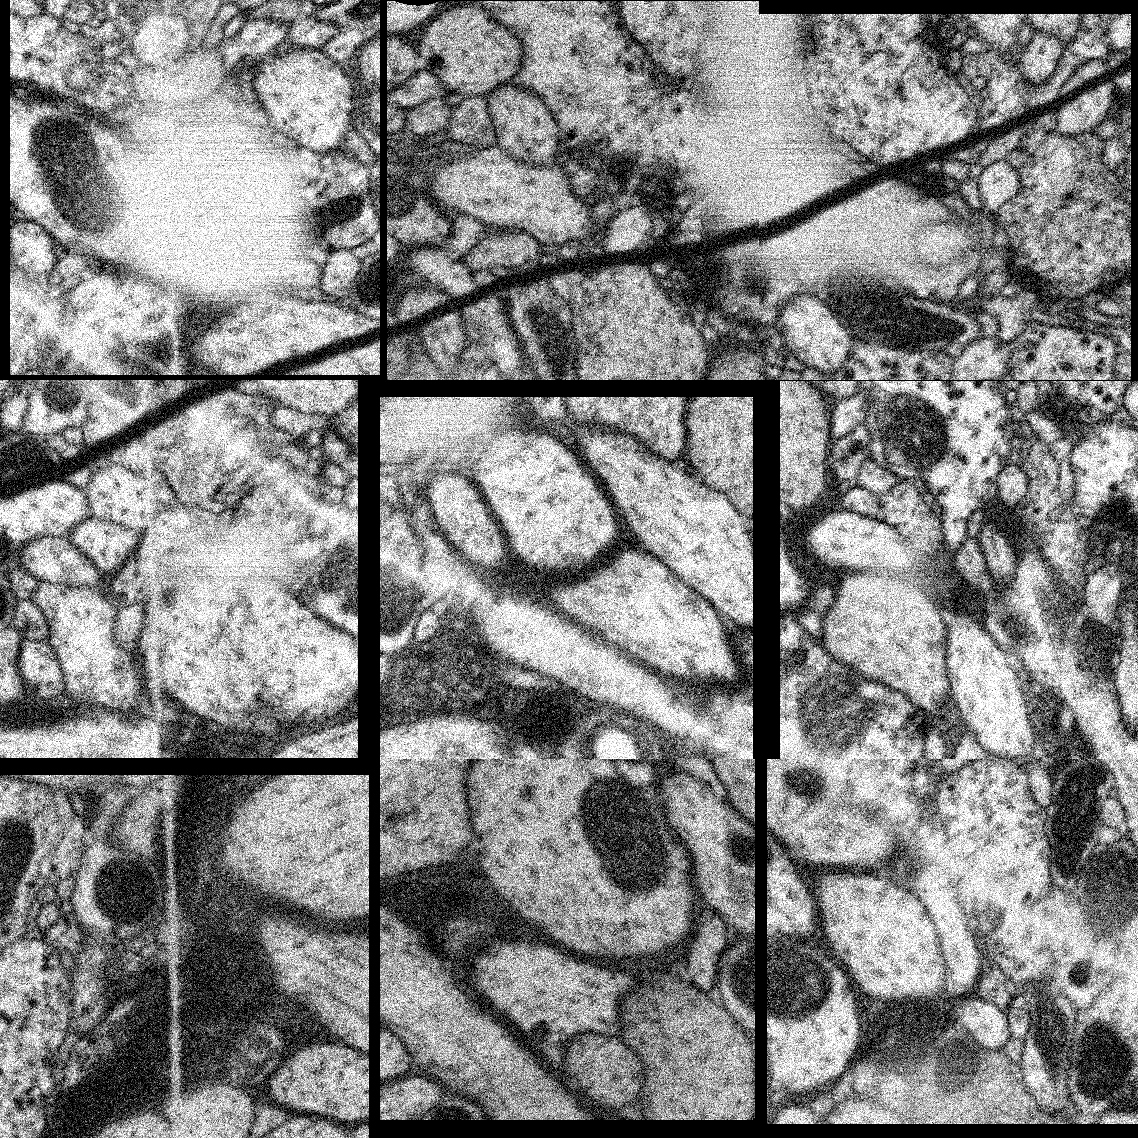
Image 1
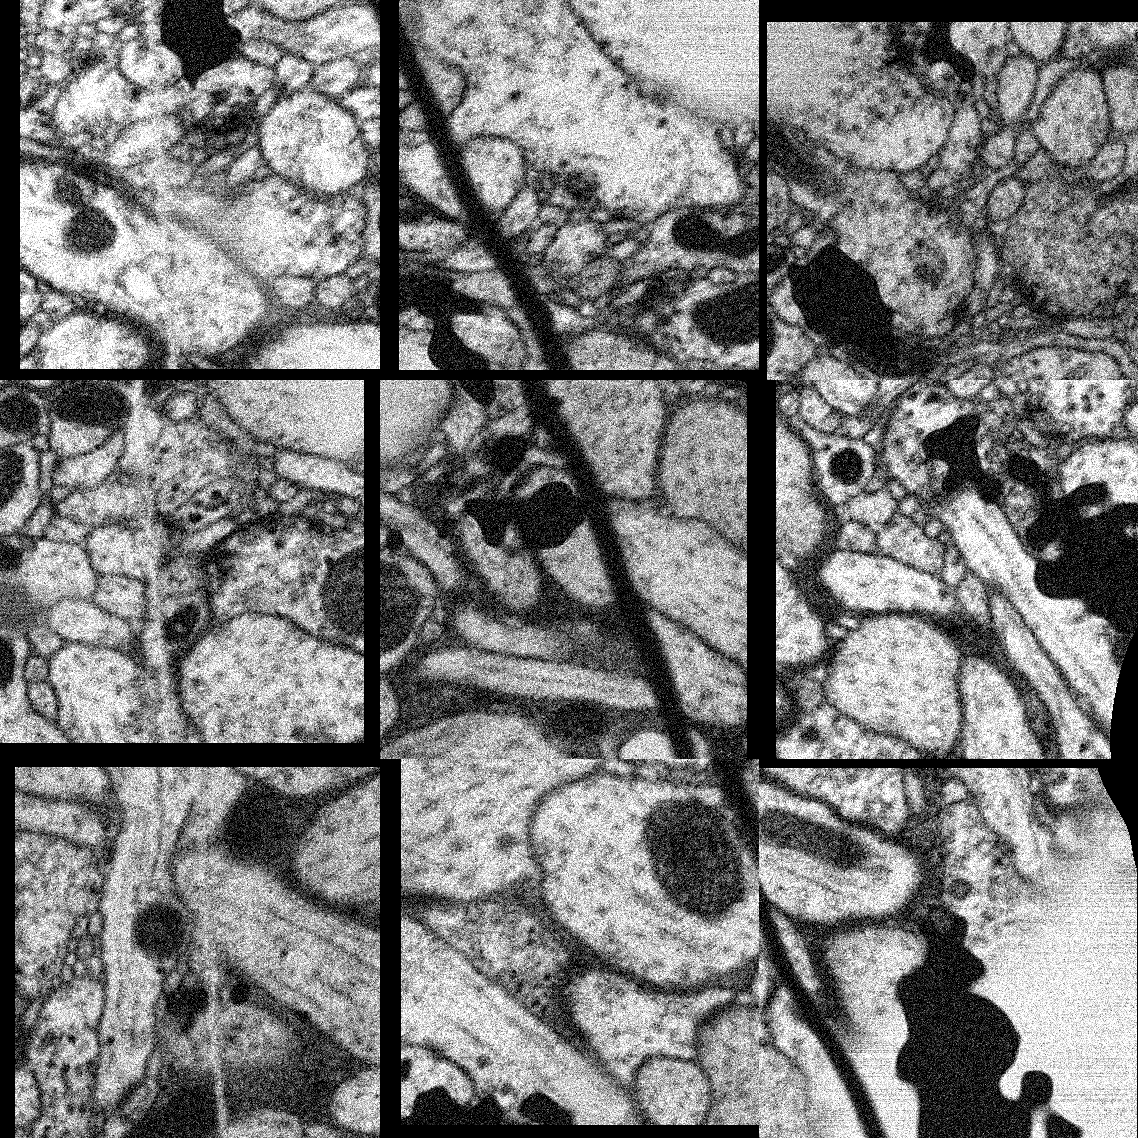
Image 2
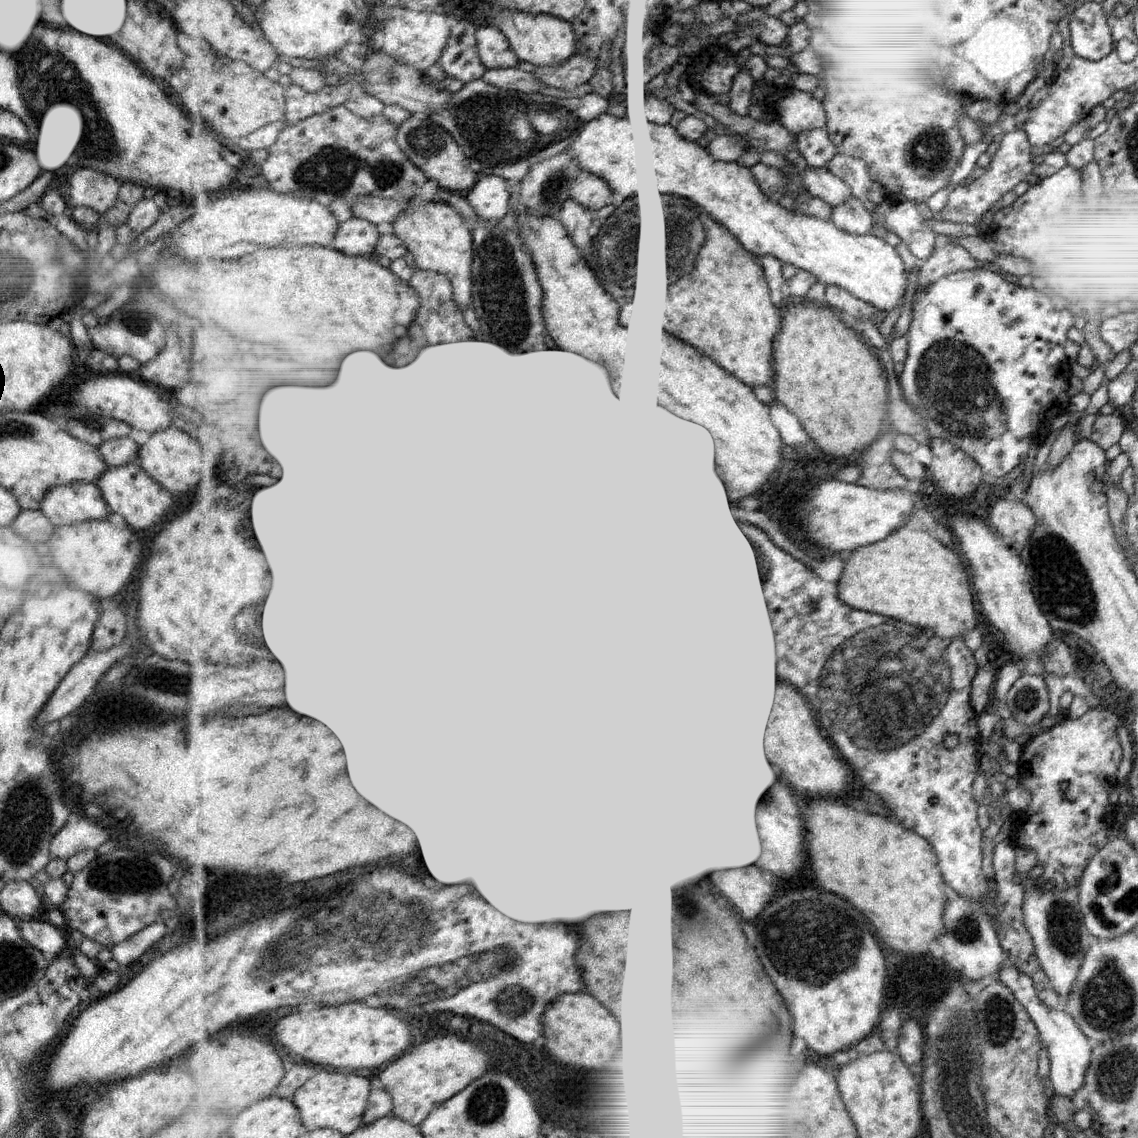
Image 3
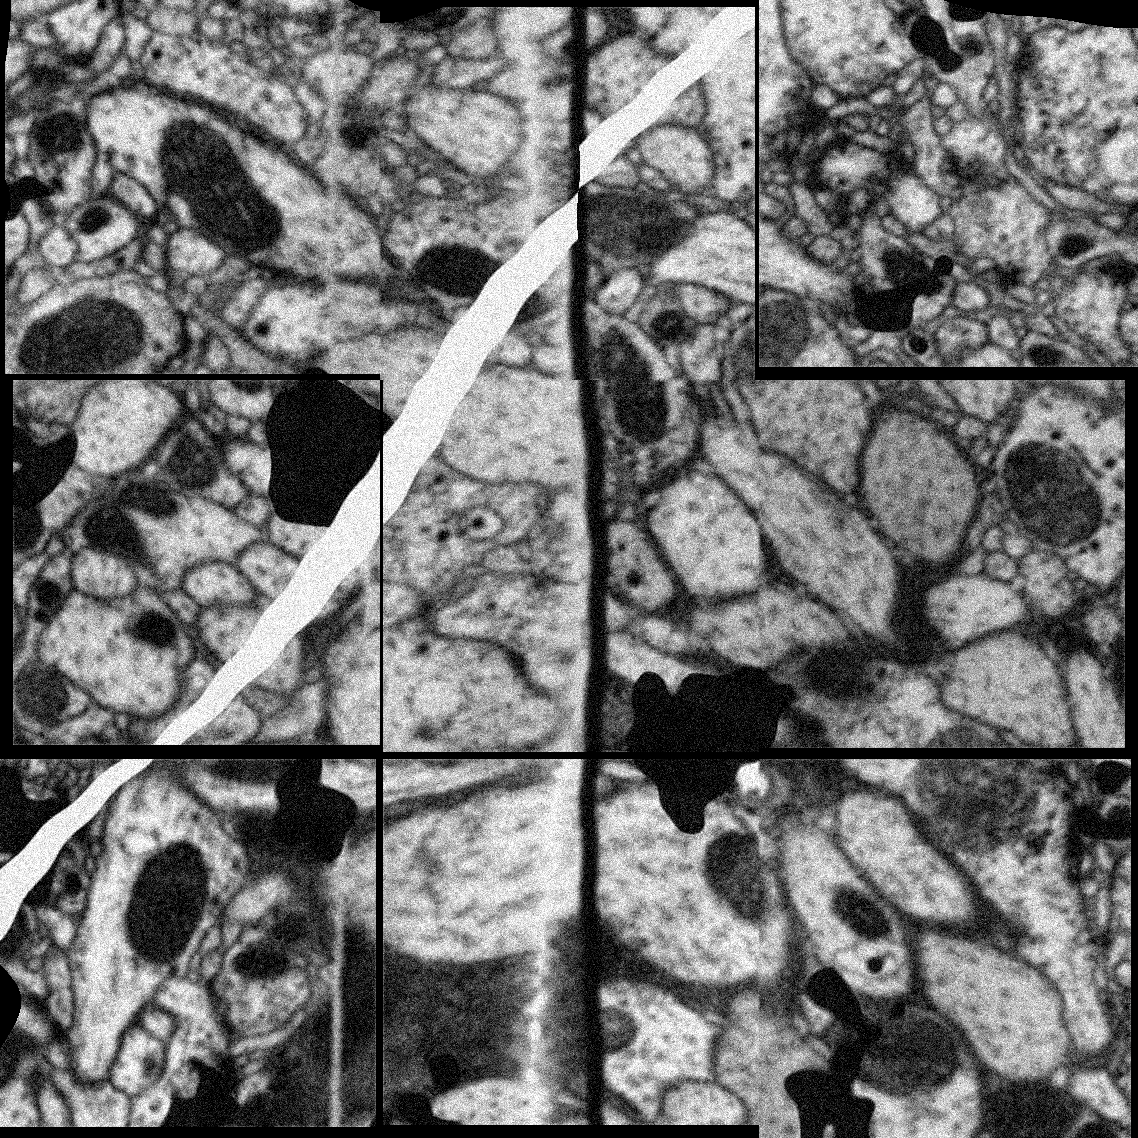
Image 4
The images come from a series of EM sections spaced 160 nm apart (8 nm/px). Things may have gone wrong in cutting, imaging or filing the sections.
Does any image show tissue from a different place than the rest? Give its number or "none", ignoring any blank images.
none

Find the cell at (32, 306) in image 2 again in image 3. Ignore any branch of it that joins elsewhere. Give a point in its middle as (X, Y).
(96, 190)

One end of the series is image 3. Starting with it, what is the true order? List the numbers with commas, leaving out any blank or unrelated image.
3, 4, 1, 2

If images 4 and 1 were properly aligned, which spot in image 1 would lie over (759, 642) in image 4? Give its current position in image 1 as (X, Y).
(594, 592)

